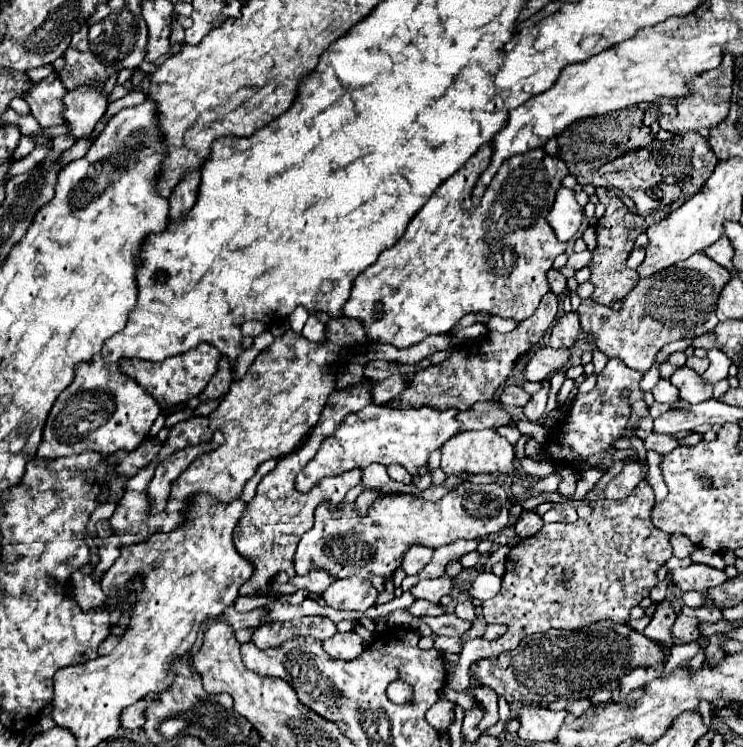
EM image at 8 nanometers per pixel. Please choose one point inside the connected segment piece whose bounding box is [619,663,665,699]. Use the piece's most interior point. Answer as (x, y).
(637, 678)

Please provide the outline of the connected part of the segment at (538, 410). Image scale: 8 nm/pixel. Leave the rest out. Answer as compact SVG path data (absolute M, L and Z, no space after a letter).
M543 381L541 383L541 389L533 395L531 403L523 409L525 417L529 423L541 423L541 417L543 417L543 411L545 411L545 403L547 403L547 391L549 391L549 381Z

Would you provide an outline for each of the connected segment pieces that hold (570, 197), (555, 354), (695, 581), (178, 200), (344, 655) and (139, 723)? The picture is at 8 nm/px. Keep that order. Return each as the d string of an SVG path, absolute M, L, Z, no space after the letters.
M559 187L555 203L547 213L547 223L551 225L553 233L557 235L559 241L567 243L579 231L581 221L583 221L583 209L579 207L575 193L571 189Z
M541 347L529 357L529 363L525 365L525 377L529 381L543 381L555 371L563 369L567 361L569 361L569 349Z
M701 563L673 571L673 583L681 591L701 591L703 593L711 587L721 585L723 581L727 581L725 571L719 571L709 565L701 565Z
M199 171L187 173L187 177L175 185L173 193L169 195L169 205L171 205L171 219L179 219L187 209L191 209L197 201L197 187L199 187Z
M335 633L327 641L323 641L323 649L333 657L333 659L355 659L363 653L365 649L365 639L359 637L357 633Z
M137 701L129 709L125 709L123 711L123 717L121 717L121 727L123 729L143 727L145 725L145 709L147 709L147 703L145 701Z

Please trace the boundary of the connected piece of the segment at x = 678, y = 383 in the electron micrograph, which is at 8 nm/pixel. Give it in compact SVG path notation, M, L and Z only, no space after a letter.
M679 367L671 375L671 383L679 389L679 401L701 403L713 399L713 385L707 385L701 375L691 371L689 367Z

